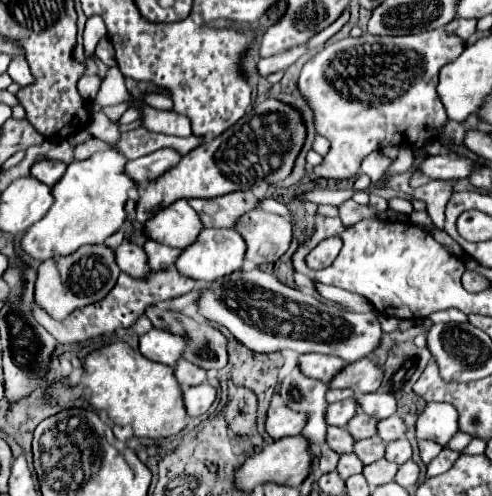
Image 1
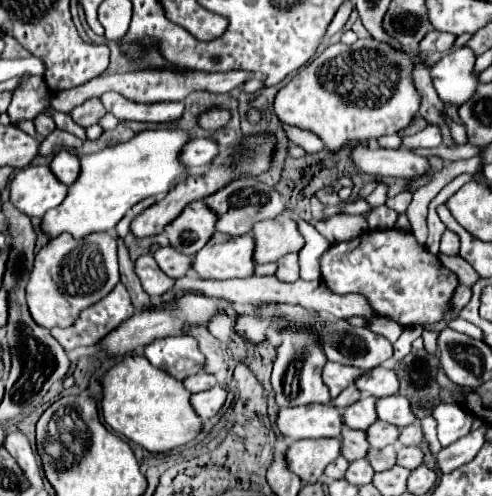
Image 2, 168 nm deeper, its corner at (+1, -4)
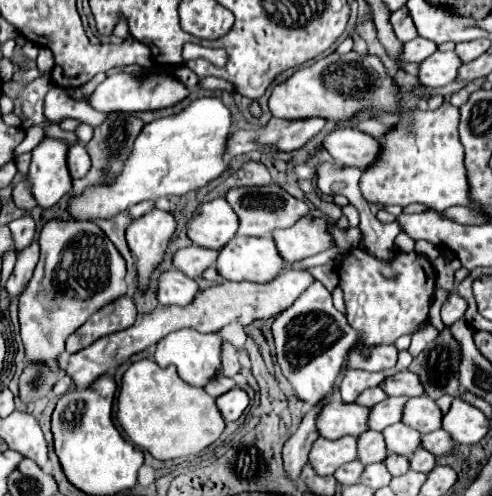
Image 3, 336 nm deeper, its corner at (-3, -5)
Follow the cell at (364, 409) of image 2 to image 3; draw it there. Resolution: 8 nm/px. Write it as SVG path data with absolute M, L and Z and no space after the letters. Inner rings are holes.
M388 397L388 399L384 399L384 403L378 403L376 407L372 407L370 415L368 415L368 427L372 431L384 431L384 427L398 423L406 401L408 399L404 399L404 397Z

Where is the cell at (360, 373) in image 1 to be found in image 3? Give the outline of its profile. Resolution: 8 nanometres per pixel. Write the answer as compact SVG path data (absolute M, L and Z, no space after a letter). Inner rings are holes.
M408 369L392 375L390 379L384 379L384 383L380 383L380 387L382 387L382 391L384 391L386 395L418 397L418 395L424 393L418 375L412 375L412 371L408 371Z

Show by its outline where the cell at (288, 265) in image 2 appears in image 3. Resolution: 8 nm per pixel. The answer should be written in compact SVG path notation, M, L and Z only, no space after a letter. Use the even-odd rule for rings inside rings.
M280 273L276 279L272 279L272 283L224 281L222 285L214 285L214 287L200 291L196 295L196 299L192 299L192 303L188 303L188 307L158 305L154 311L142 315L140 321L136 321L132 327L128 327L120 333L106 335L104 339L98 339L96 343L92 343L92 347L86 347L84 351L70 355L70 359L64 367L64 373L68 373L72 377L76 387L88 387L104 373L114 371L116 367L126 363L134 353L154 347L162 337L166 337L172 331L190 327L198 333L218 333L222 327L226 327L230 323L250 325L256 319L276 317L280 311L290 307L312 281L314 281L314 277L310 273Z

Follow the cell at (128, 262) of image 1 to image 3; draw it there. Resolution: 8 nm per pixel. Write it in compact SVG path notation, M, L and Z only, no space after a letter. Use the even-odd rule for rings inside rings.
M164 271L158 279L158 303L160 305L186 305L198 293L198 285L194 279L186 277L180 271Z

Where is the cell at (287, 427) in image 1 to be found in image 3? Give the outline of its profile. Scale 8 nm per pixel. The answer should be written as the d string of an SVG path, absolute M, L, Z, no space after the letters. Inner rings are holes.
M330 401L320 409L320 419L316 419L316 429L320 431L320 437L326 439L340 439L344 435L358 437L360 433L368 431L366 417L368 417L368 407L356 403Z

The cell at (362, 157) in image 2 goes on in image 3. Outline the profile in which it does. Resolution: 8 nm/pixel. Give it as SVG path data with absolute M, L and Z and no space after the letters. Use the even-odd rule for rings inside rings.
M342 127L324 139L324 149L336 159L336 163L364 171L364 167L376 163L374 159L380 155L380 141L360 129Z

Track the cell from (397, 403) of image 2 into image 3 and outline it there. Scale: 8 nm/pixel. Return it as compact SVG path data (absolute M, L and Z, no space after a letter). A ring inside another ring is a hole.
M420 395L420 397L408 399L408 403L404 405L402 423L406 423L408 427L412 427L420 433L430 433L434 429L440 429L442 413L430 397Z

